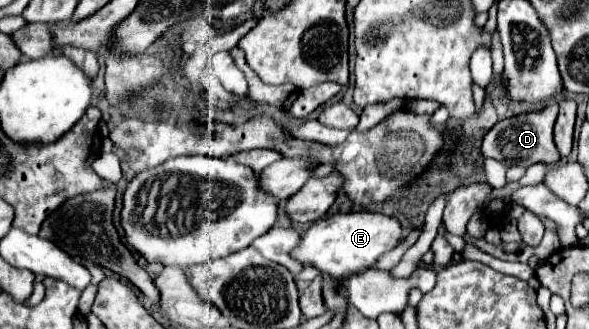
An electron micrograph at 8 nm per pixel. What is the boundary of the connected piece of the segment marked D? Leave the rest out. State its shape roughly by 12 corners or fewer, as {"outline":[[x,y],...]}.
{"outline":[[557,102],[497,122],[481,154],[555,164]]}

